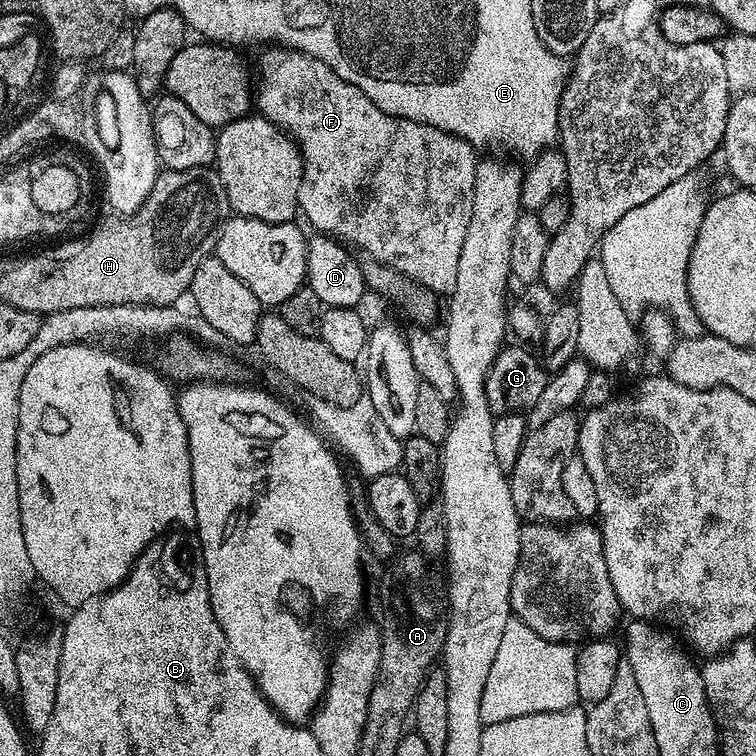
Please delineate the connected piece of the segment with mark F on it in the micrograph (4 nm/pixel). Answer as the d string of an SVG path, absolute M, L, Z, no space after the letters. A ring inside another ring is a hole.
M268 46L260 56L260 72L258 68L258 91L254 96L257 109L269 120L279 126L283 132L288 133L300 148L300 156L304 159L304 173L300 179L298 190L298 208L315 231L320 234L331 234L341 241L347 242L353 249L361 248L369 252L369 257L375 258L379 264L390 266L402 276L424 285L433 290L450 290L458 278L458 254L462 254L462 242L466 239L466 226L470 226L470 210L474 202L474 174L478 163L477 149L473 148L467 140L458 138L453 132L438 130L434 126L426 126L422 122L414 122L406 118L398 118L378 110L374 102L358 86L338 78L326 62L314 58L305 52L283 46Z

